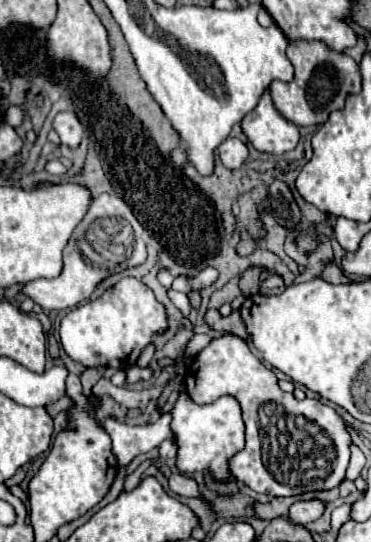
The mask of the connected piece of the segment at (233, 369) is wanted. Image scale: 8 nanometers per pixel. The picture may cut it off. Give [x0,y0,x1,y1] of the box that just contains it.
[188,335,350,497]

